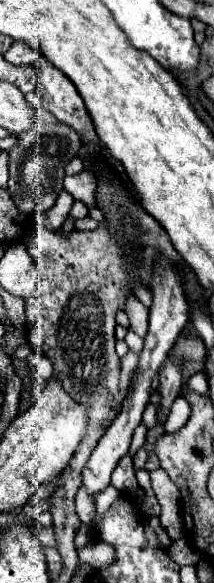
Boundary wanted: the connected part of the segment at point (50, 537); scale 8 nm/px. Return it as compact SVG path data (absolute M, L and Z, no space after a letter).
M38 528L36 536L42 546L56 546L56 536L54 536L52 528Z

